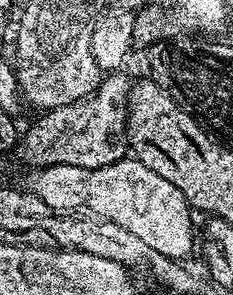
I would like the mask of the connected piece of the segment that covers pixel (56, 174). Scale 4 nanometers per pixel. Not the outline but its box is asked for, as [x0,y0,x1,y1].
[30,159,195,259]

